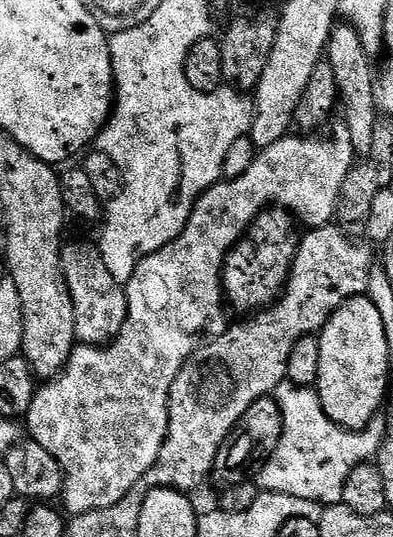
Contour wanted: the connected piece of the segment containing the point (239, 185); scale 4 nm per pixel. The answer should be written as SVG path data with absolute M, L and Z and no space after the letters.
M339 126L332 136L319 136L323 134L288 134L283 139L273 142L273 146L262 149L256 155L252 165L239 177L235 179L220 179L209 190L205 190L200 194L198 202L193 206L189 222L185 226L185 230L173 242L169 242L165 247L157 249L151 256L144 256L143 260L135 268L135 273L125 285L127 293L127 320L123 323L123 328L115 335L115 339L110 341L106 346L96 346L93 344L79 344L71 351L71 357L67 359L67 364L63 367L63 371L58 376L48 379L47 384L38 389L32 405L29 406L25 415L27 428L31 431L30 439L40 447L44 448L53 459L55 459L60 470L63 472L63 488L61 493L61 501L65 507L71 511L72 517L80 516L86 512L93 510L105 510L109 506L113 506L117 502L121 502L121 498L125 498L125 494L129 494L129 490L133 490L133 486L137 486L137 482L141 482L141 478L153 466L153 462L157 462L157 458L161 454L161 446L167 437L167 427L169 426L169 398L171 397L171 387L177 378L177 374L185 366L185 362L194 354L195 349L200 347L201 339L199 335L203 331L211 332L207 334L218 334L223 331L228 323L227 316L223 313L225 309L225 297L223 294L223 264L227 261L227 255L234 249L247 234L247 229L251 227L251 223L260 216L260 214L272 207L282 206L290 210L297 217L300 225L307 224L308 229L326 228L336 219L336 208L338 206L338 198L341 194L342 182L345 181L346 175L349 174L352 165L357 160L357 149L353 146L349 130L345 126Z

